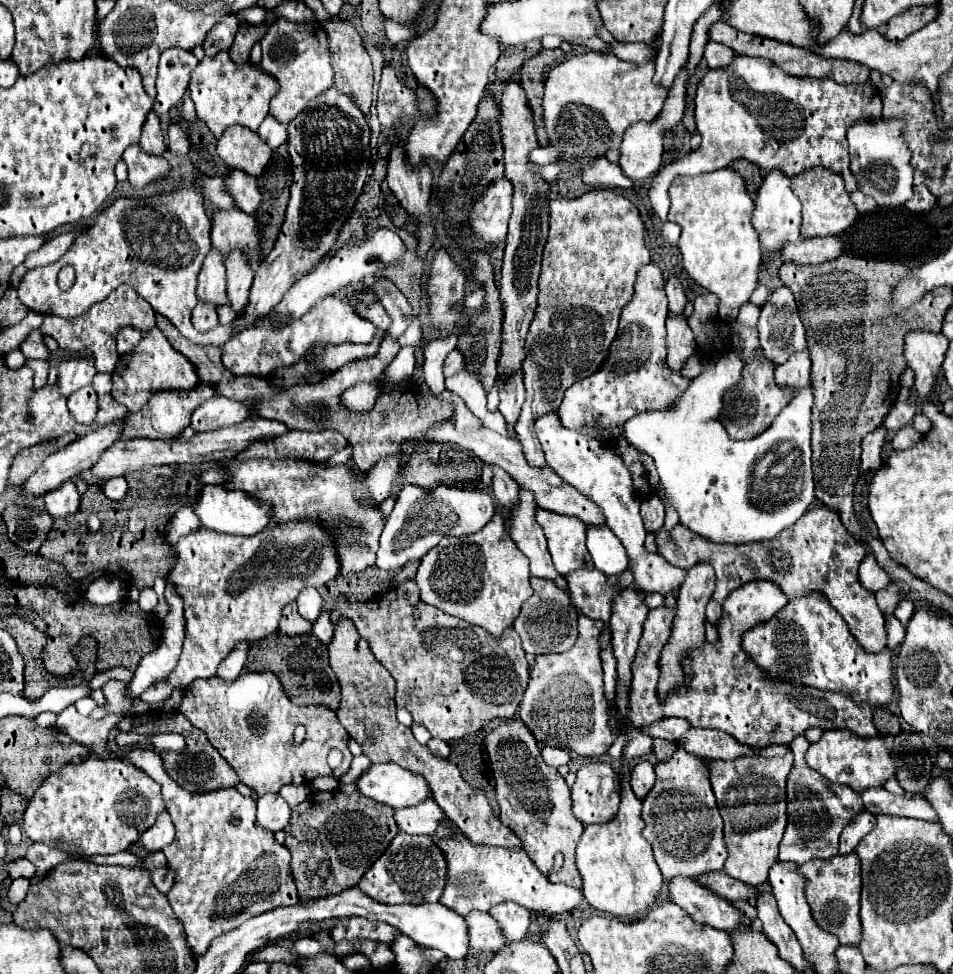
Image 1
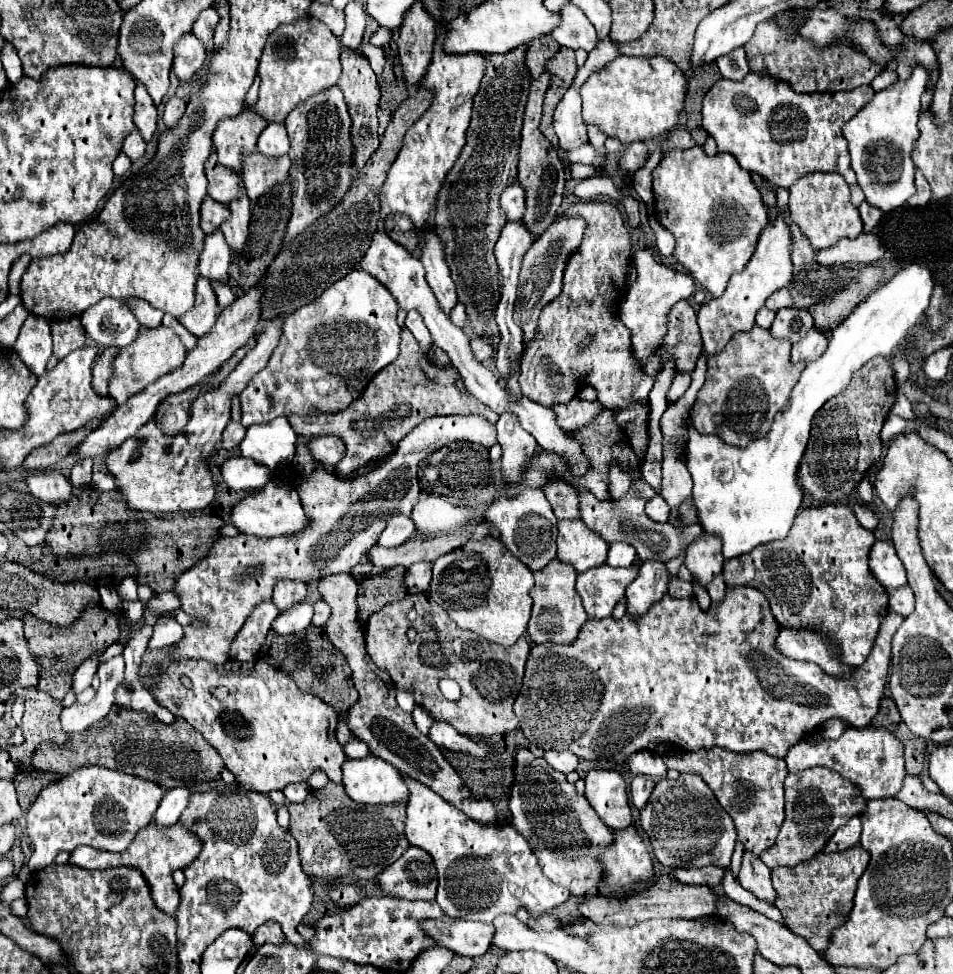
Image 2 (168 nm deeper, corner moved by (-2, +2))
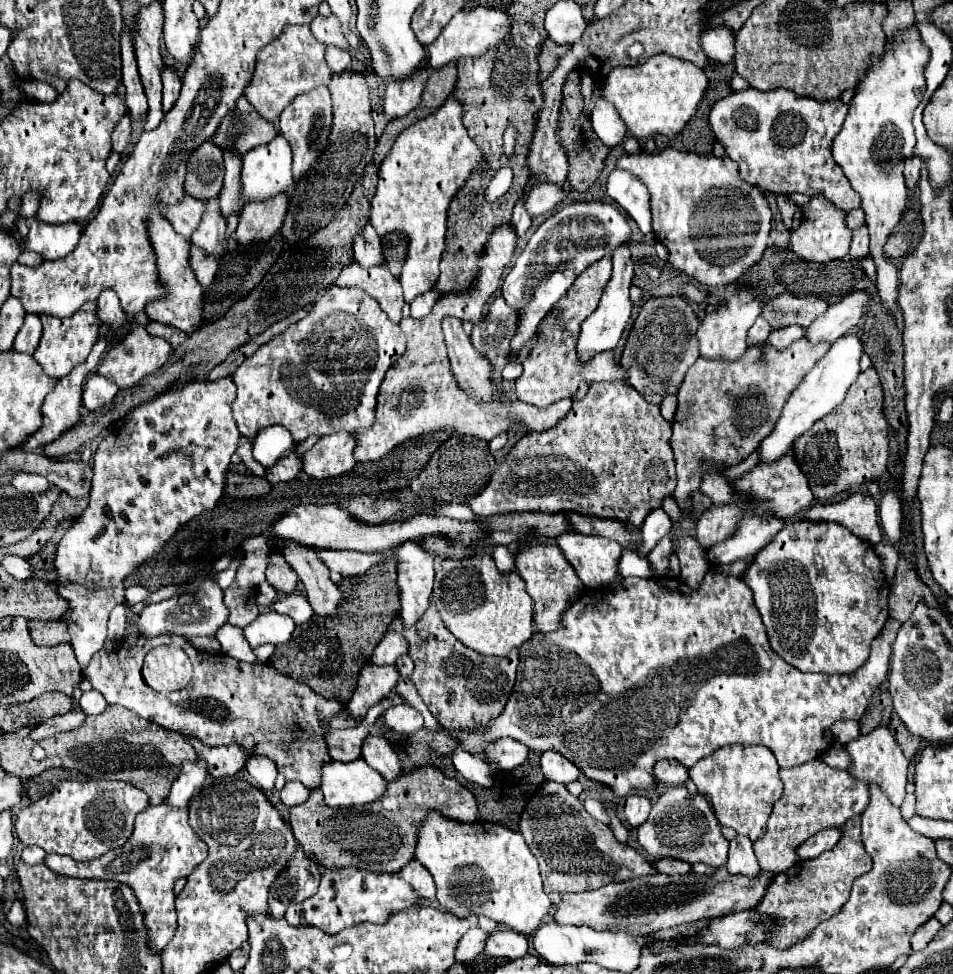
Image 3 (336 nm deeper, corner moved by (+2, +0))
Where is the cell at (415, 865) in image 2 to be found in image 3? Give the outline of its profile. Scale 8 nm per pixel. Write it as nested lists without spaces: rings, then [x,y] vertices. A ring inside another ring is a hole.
[[[410,860],[400,872],[398,876],[402,880],[406,880],[414,892],[420,896],[420,898],[426,898],[426,900],[434,900],[434,894],[436,894],[436,888],[434,888],[434,880],[430,876],[430,872],[418,862],[418,860]]]

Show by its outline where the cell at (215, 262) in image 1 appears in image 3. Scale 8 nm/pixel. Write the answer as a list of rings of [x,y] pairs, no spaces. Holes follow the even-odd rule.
[[[218,198],[206,202],[206,218],[202,218],[198,230],[190,236],[190,242],[196,248],[202,248],[210,252],[214,258],[220,258],[220,254],[226,248],[226,220],[222,218],[218,210]]]

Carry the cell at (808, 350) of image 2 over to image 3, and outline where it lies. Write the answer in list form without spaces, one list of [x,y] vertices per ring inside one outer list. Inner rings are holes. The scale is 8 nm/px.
[[[850,294],[842,302],[830,306],[826,314],[816,318],[810,328],[806,328],[806,340],[810,344],[818,342],[834,342],[842,334],[846,334],[850,328],[854,328],[868,306],[866,294]]]

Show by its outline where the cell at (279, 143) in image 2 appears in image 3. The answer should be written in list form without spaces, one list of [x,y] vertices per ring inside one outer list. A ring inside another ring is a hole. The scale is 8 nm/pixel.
[[[282,132],[276,134],[276,138],[268,144],[262,144],[262,146],[256,146],[254,150],[246,152],[244,154],[244,160],[242,160],[242,186],[244,186],[244,198],[242,198],[242,204],[238,208],[238,212],[234,212],[228,220],[228,230],[226,230],[226,236],[230,236],[236,226],[238,226],[238,214],[242,210],[242,206],[246,206],[246,202],[252,202],[252,200],[264,200],[264,198],[270,198],[272,194],[280,194],[280,192],[288,192],[292,188],[292,152],[290,152],[290,146],[286,142],[286,138],[282,136]]]

